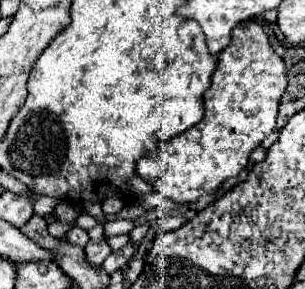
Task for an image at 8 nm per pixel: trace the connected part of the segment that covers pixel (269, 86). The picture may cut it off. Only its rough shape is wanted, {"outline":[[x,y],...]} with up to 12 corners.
{"outline":[[256,22],[218,54],[204,118],[136,162],[178,204],[274,130],[288,68]]}

